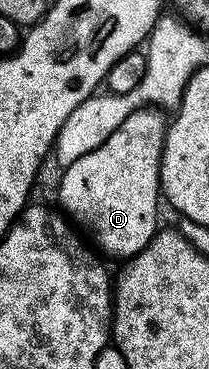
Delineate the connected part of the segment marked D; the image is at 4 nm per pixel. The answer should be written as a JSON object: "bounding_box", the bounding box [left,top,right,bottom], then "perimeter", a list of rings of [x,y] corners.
{"bounding_box":[60,105,167,261],"perimeter":[[[151,105],[135,110],[103,145],[79,157],[61,173],[60,208],[75,223],[89,229],[103,253],[123,261],[141,252],[159,227],[157,201],[161,199],[161,155],[167,130],[163,115],[160,108]]]}

